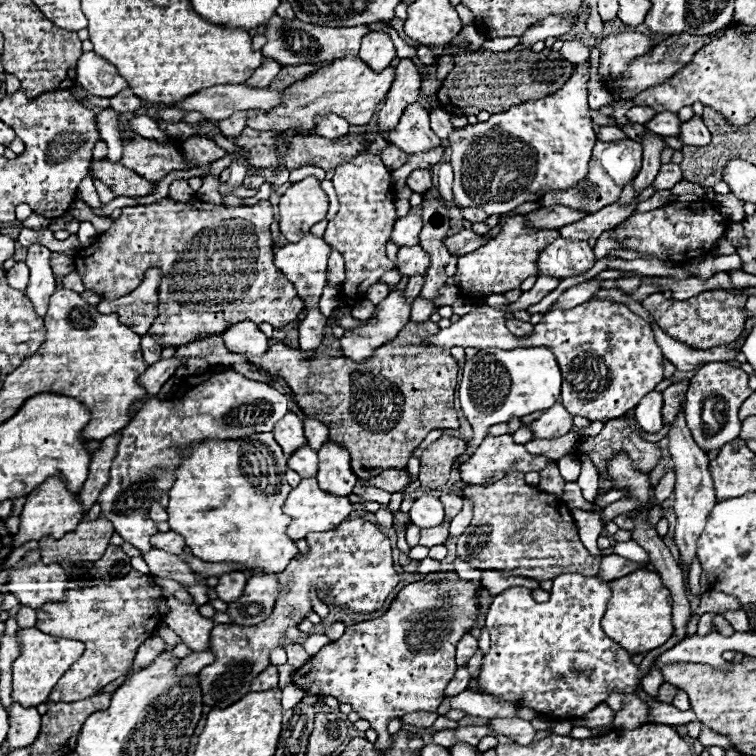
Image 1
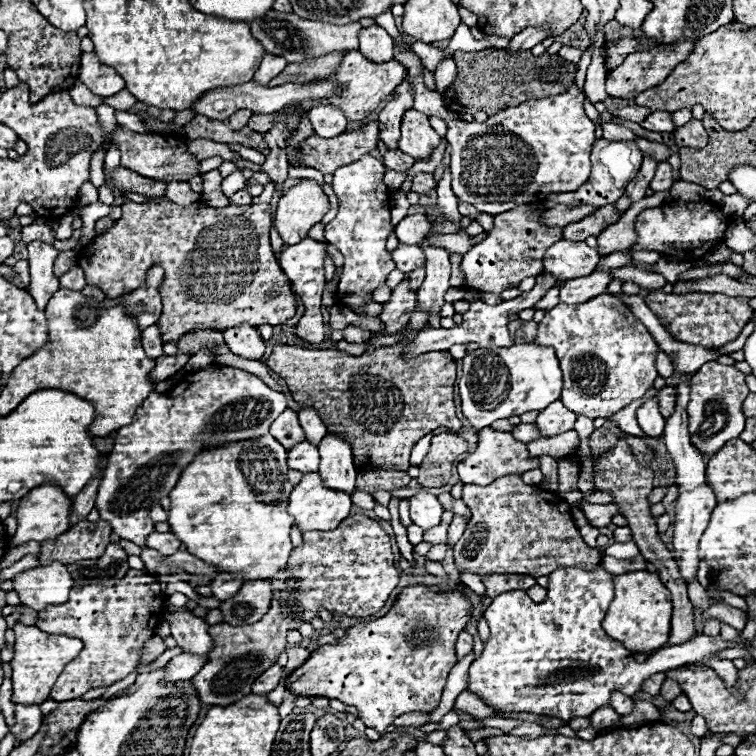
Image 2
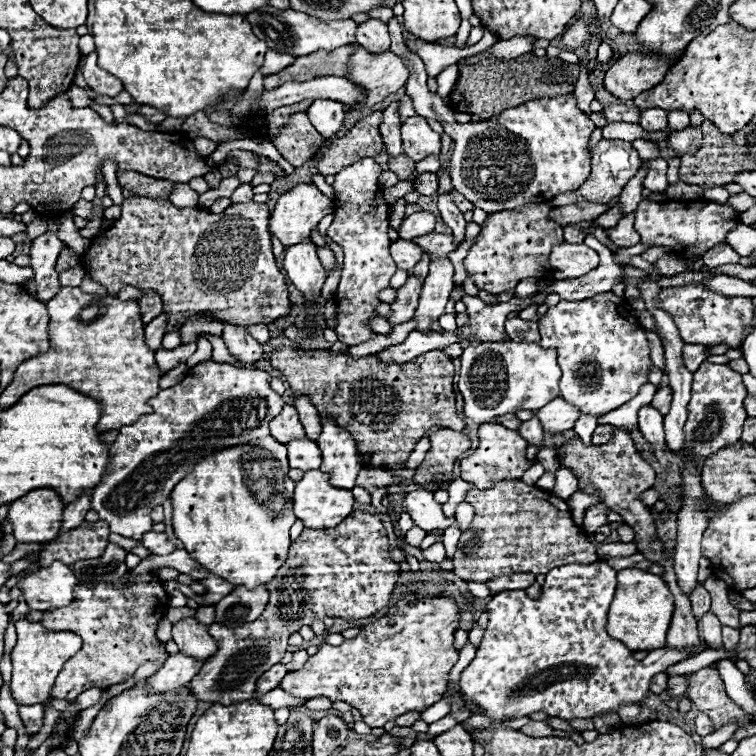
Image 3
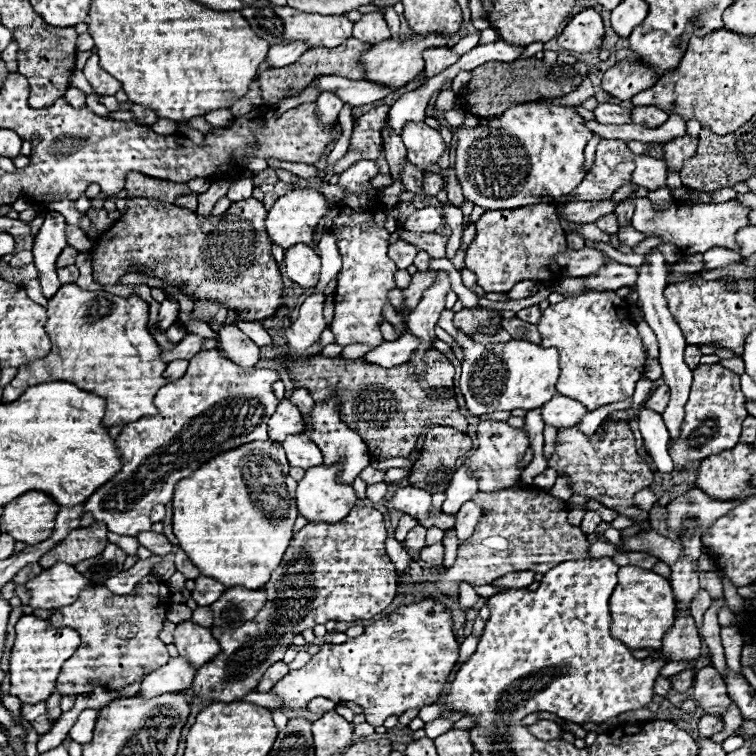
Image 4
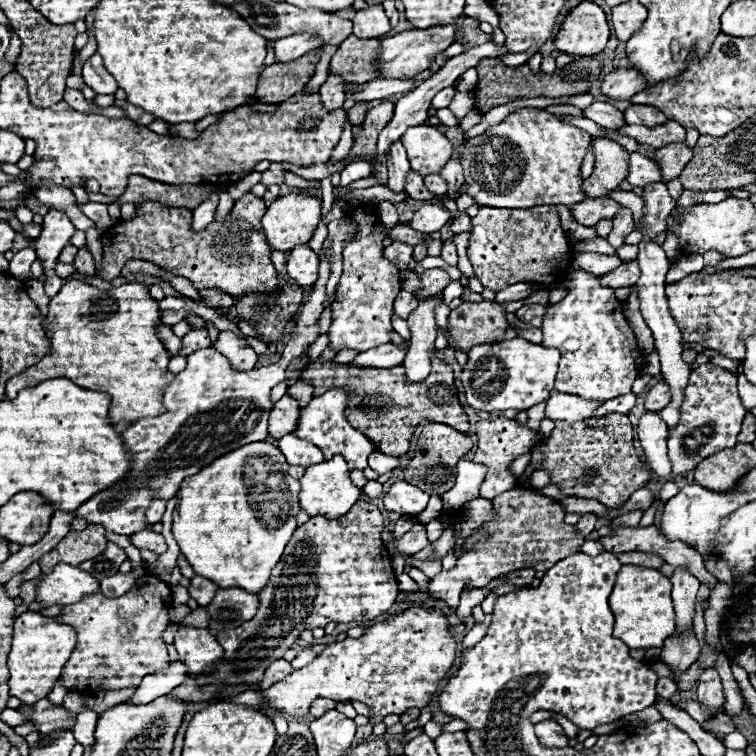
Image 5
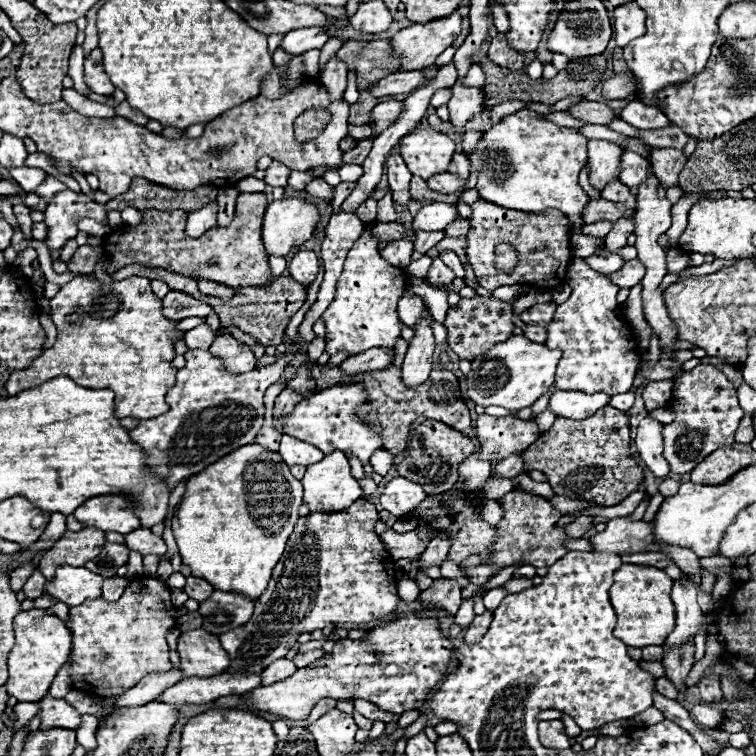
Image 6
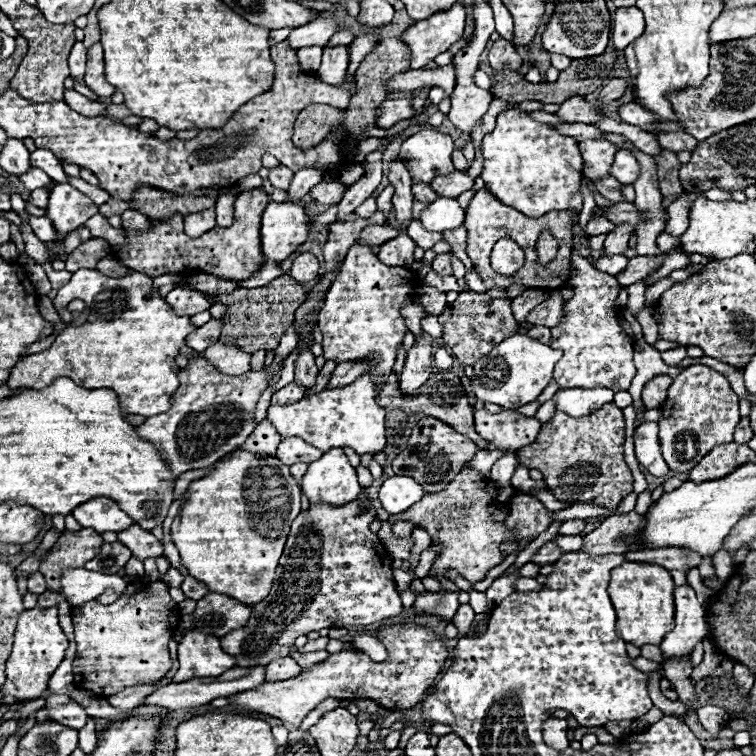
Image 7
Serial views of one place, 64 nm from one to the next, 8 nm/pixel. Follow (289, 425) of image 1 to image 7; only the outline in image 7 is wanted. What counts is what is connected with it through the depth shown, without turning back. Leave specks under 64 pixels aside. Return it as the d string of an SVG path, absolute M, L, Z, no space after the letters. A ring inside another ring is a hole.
M290 382L288 386L274 392L272 404L292 404L292 402L302 400L302 398L304 398L304 388L300 384L296 384L296 382Z

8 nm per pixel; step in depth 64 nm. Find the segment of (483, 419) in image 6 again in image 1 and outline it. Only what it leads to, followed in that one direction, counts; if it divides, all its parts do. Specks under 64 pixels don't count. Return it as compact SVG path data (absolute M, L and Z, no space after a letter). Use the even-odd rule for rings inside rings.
M510 434L490 436L482 440L478 450L460 464L460 474L466 484L486 484L498 472L540 472L548 458L532 456L522 444L516 444Z

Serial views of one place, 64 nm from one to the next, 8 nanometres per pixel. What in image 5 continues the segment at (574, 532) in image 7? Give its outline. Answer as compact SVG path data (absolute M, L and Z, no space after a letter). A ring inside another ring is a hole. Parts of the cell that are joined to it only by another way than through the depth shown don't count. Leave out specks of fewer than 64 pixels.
M584 514L578 522L576 522L576 532L580 532L582 536L588 536L592 530L594 530L594 524L596 524L596 514Z

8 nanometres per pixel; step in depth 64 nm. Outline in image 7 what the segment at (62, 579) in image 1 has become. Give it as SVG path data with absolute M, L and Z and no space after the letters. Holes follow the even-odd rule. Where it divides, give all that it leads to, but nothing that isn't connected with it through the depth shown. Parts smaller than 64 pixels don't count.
M66 568L66 572L62 572L60 594L64 594L72 606L82 606L106 590L122 594L126 588L126 580L118 574L102 574L86 568Z

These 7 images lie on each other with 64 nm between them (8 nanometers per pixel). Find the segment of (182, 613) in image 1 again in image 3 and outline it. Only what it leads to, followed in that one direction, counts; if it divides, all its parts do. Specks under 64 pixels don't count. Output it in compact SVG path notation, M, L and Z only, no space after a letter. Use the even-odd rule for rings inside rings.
M196 618L178 620L172 628L172 640L178 644L180 654L192 656L206 662L218 650L216 640L208 634L208 626L200 624Z

